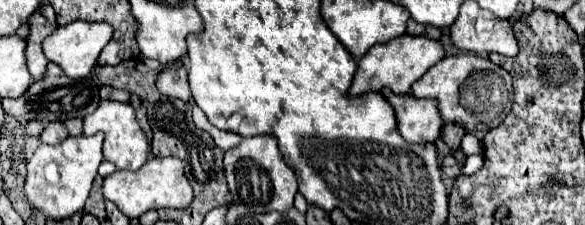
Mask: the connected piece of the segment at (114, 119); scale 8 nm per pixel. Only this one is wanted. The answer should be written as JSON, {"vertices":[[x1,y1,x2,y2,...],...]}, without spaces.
{"vertices":[[102,100,94,114,84,118,84,136,92,136,96,132,104,132,104,158,114,162,120,170,138,170,148,156,148,142,142,128,136,122,134,108,130,104]]}

